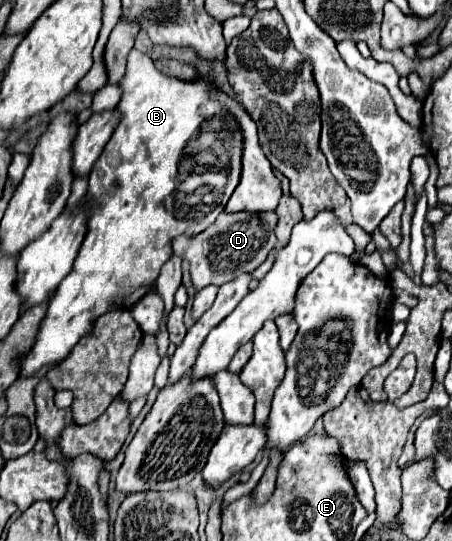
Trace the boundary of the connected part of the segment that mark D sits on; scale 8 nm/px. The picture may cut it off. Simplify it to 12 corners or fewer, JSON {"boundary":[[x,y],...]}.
{"boundary":[[222,213],[174,239],[196,289],[254,271],[274,213]]}

